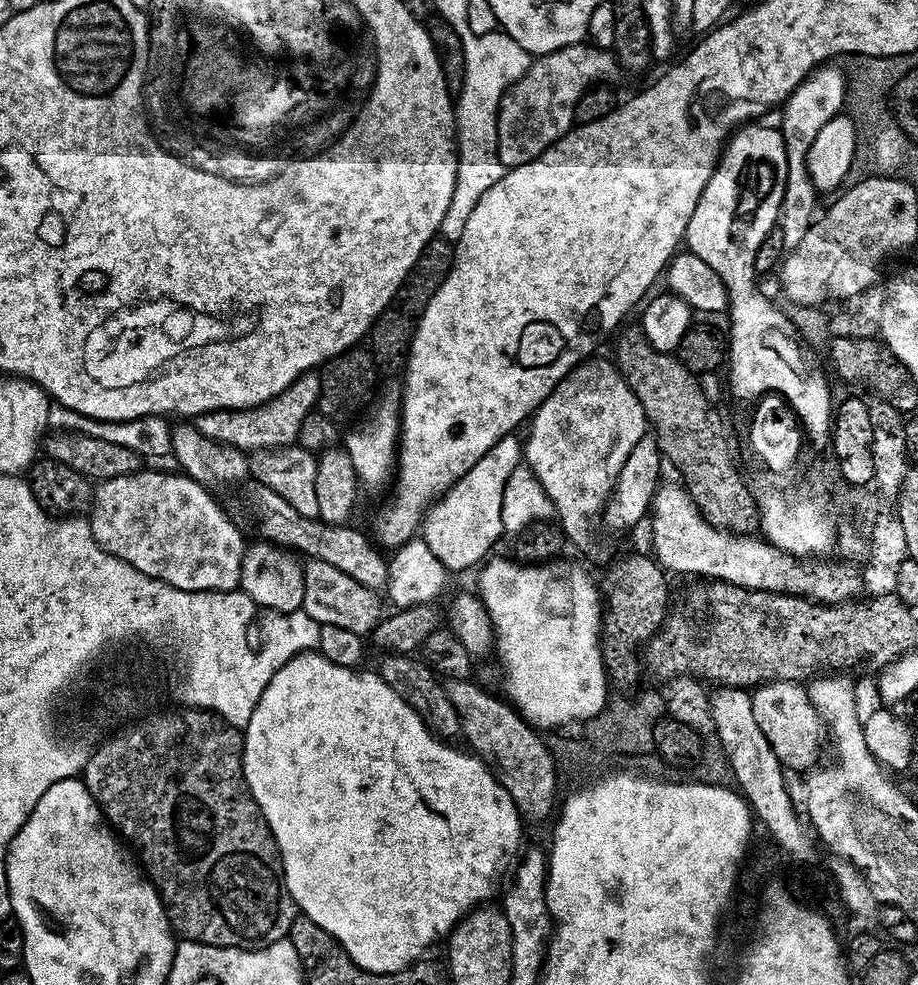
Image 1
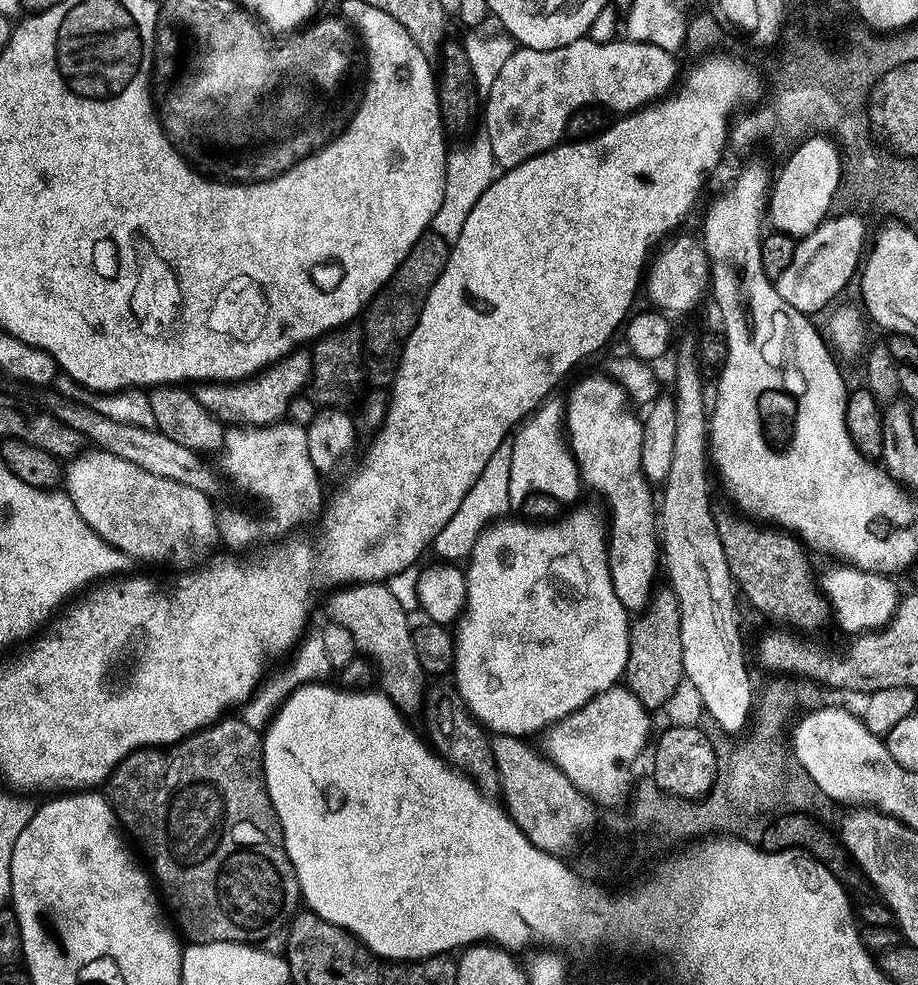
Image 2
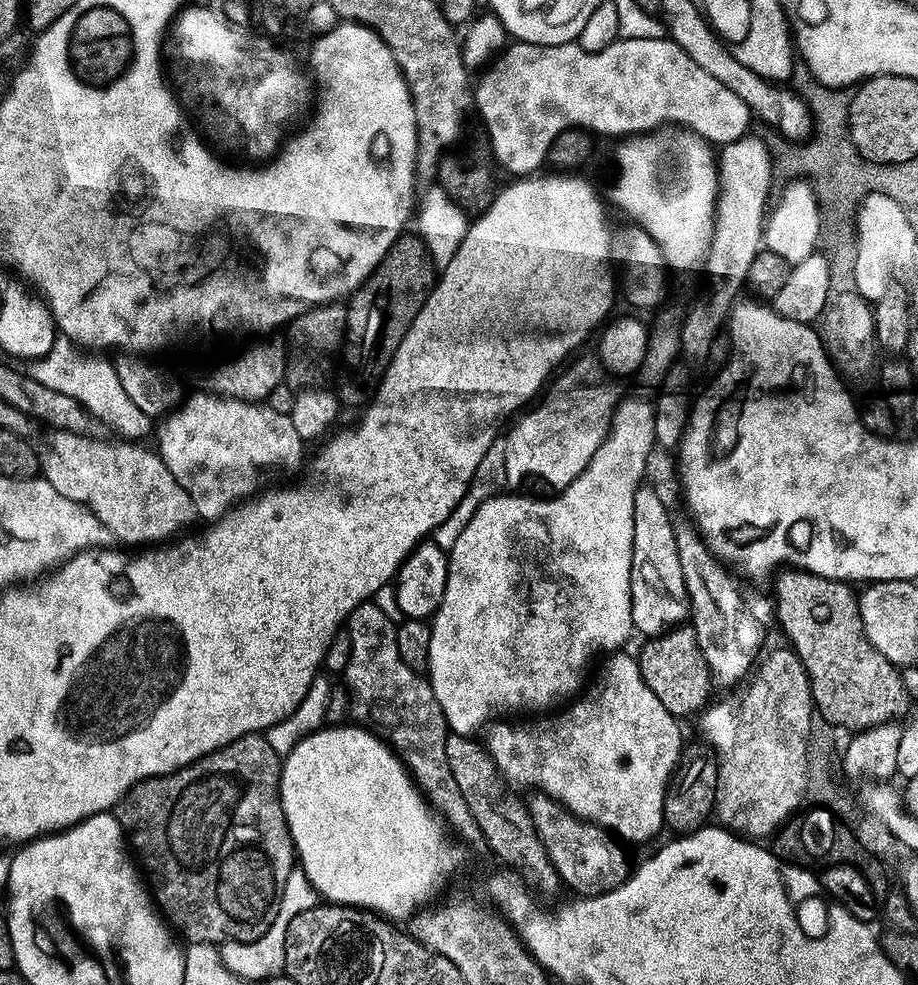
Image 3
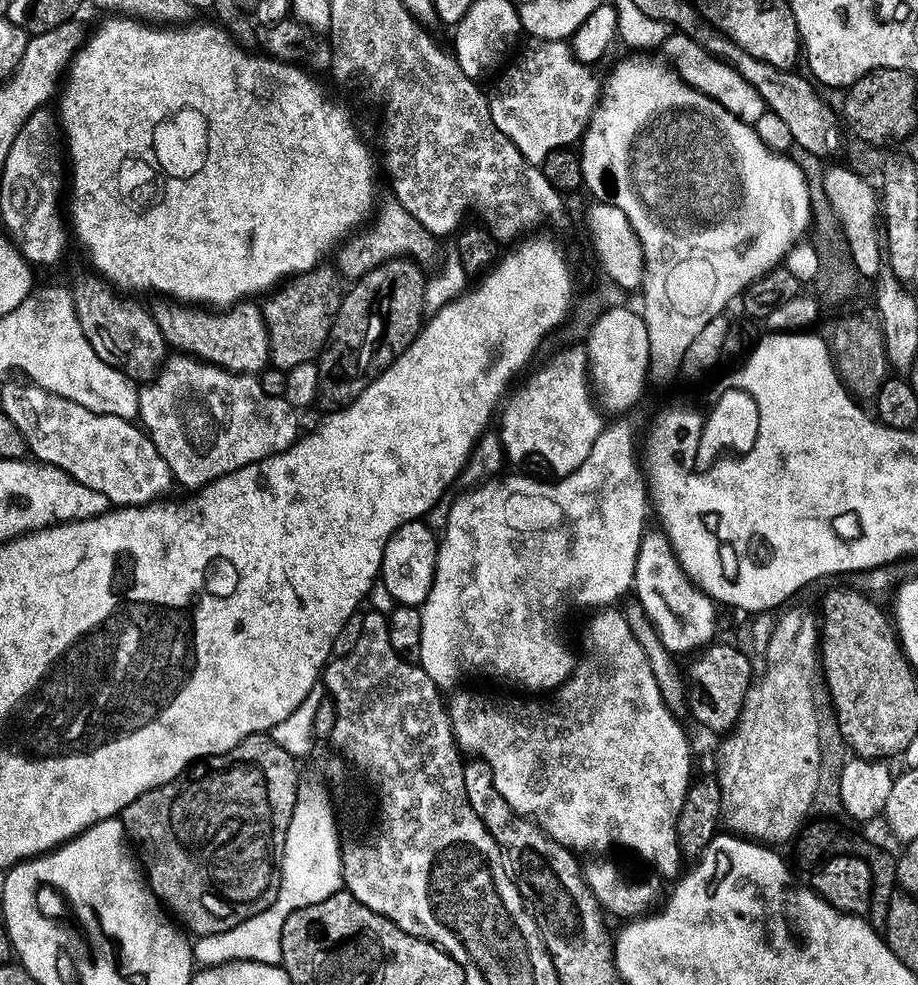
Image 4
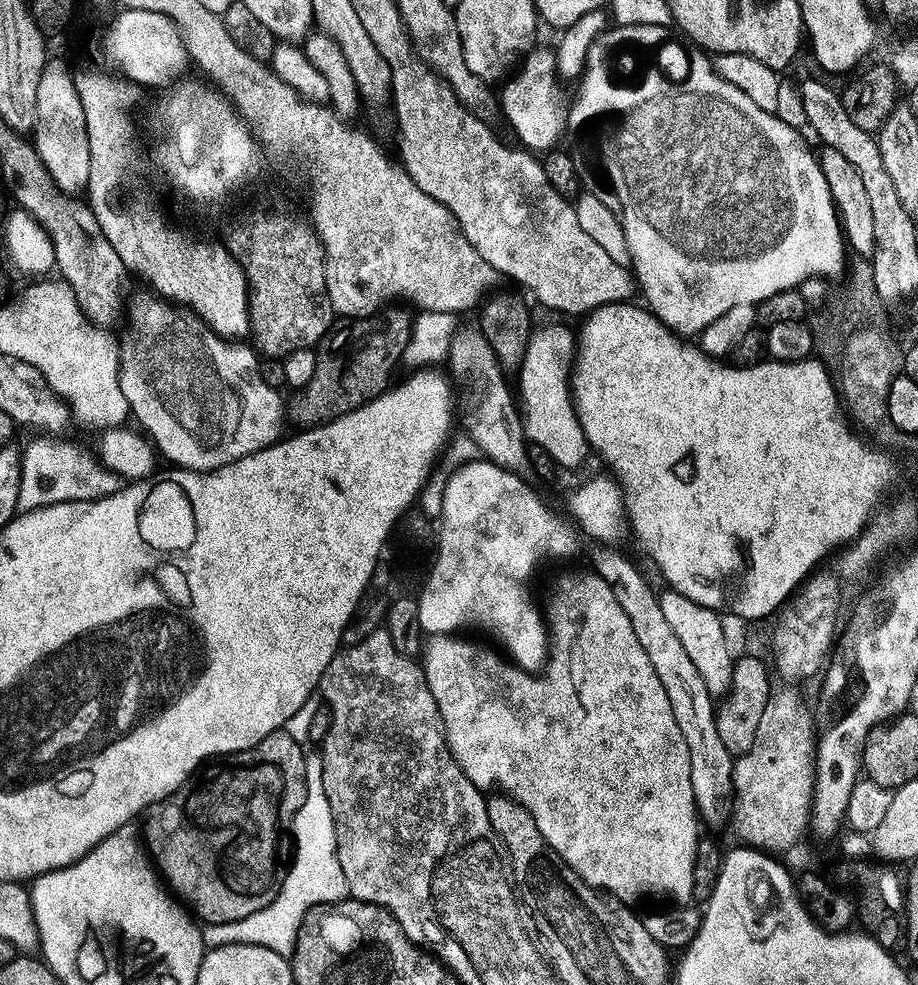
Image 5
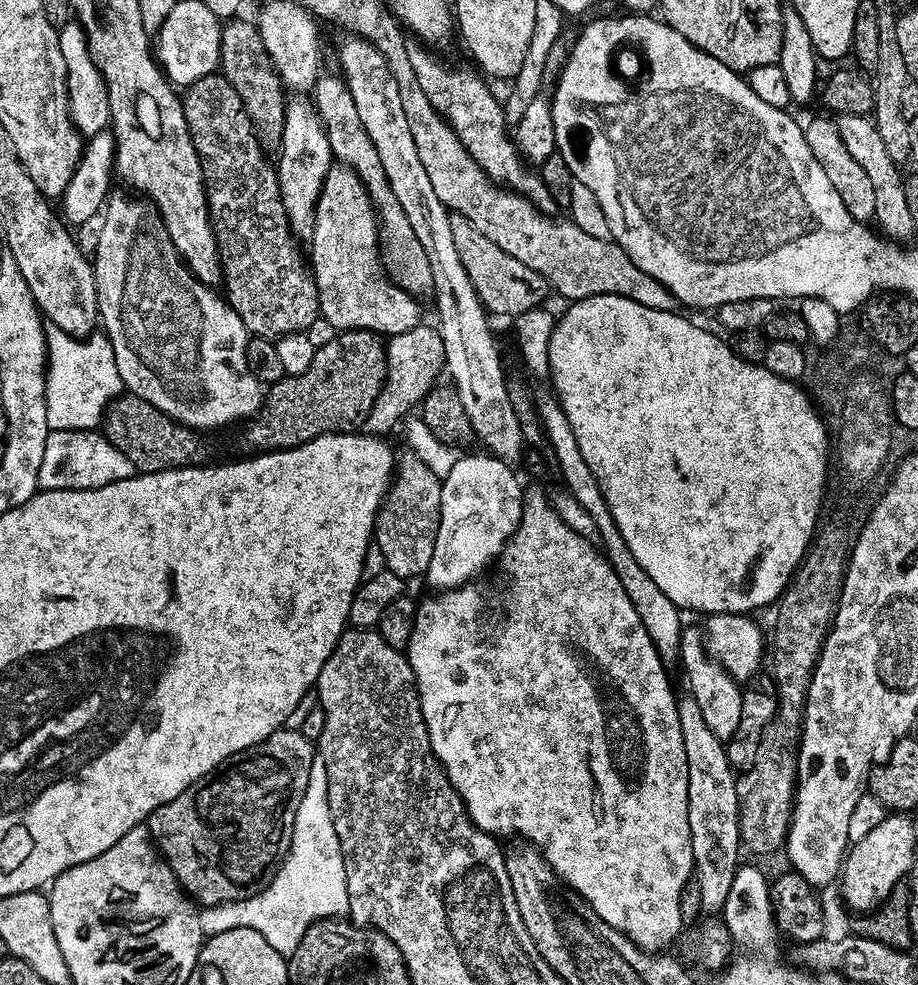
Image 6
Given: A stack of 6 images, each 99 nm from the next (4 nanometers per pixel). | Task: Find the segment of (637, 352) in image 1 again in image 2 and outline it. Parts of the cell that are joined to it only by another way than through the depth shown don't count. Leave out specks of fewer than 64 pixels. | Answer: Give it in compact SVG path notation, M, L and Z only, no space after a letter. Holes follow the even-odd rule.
M716 512L716 529L739 595L743 599L745 596L762 615L776 620L772 622L777 625L792 630L822 627L830 620L830 609L817 581L815 584L808 573L805 545L783 530L732 512Z

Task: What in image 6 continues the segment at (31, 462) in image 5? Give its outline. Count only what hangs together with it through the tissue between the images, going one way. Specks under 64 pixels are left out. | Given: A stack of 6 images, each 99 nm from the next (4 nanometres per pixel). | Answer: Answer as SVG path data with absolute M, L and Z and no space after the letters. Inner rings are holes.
M56 428L45 442L40 477L44 488L101 488L115 480L128 480L134 475L134 465L127 451L115 448L96 430Z

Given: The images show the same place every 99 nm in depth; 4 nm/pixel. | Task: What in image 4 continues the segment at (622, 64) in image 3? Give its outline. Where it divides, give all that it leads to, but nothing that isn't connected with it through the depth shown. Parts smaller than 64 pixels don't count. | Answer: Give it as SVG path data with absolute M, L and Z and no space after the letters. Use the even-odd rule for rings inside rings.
M683 34L669 35L662 45L662 51L672 59L671 67L676 75L691 88L717 100L727 112L747 124L754 125L758 118L762 118L766 111L762 94L758 94L758 90L754 90L754 86L750 86L750 82L746 82L746 78L742 78L742 74L738 74L731 64L710 55L705 48L698 46L698 42ZM532 38L527 42L529 44L525 46L524 53L495 77L496 85L493 86L492 92L490 88L487 98L494 126L498 126L498 130L502 130L502 134L506 134L510 142L514 142L526 162L540 166L543 165L546 154L550 154L555 148L575 145L583 137L588 120L601 99L602 80L592 73L595 71L589 65L578 62L578 58L565 41Z

